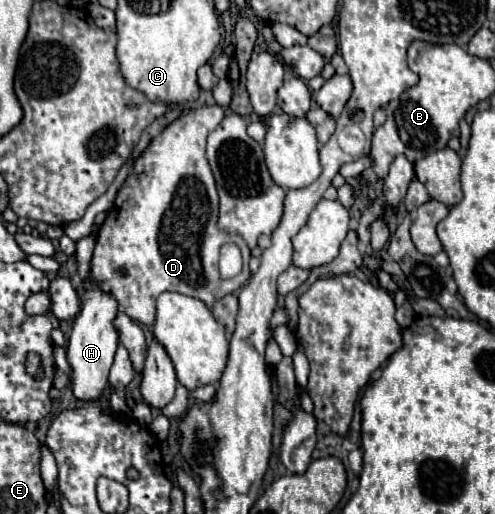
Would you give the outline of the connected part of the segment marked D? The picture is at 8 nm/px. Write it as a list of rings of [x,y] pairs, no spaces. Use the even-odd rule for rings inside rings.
[[[219,105],[183,109],[183,113],[173,123],[169,123],[157,137],[151,139],[149,147],[135,161],[133,173],[119,189],[105,223],[99,227],[97,247],[91,261],[91,275],[97,279],[97,283],[101,283],[101,287],[105,287],[105,291],[113,291],[119,307],[133,321],[153,325],[155,303],[163,291],[175,291],[201,299],[209,309],[213,309],[217,299],[239,291],[249,281],[249,247],[239,235],[227,235],[217,229],[219,199],[215,179],[205,157],[207,135],[223,121],[223,117],[225,111]],[[225,243],[235,243],[243,253],[243,271],[227,281],[219,277],[219,249]]]

